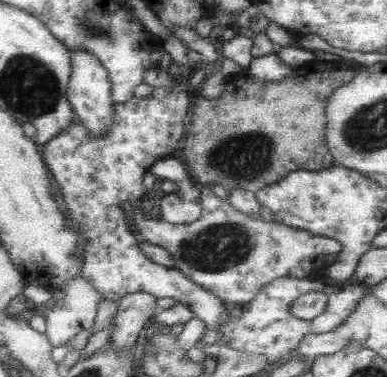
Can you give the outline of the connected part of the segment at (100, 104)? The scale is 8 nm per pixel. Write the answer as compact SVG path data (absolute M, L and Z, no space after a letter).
M69 50L70 51L70 64L71 73L67 83L67 90L65 93L66 101L74 114L74 120L78 120L84 128L87 130L87 134L94 139L100 139L104 137L104 132L108 128L108 122L112 118L113 107L115 103L110 99L110 82L107 78L106 70L100 66L100 62L96 60L96 57L84 50Z

